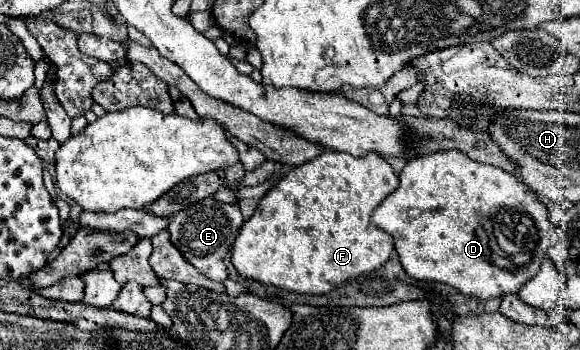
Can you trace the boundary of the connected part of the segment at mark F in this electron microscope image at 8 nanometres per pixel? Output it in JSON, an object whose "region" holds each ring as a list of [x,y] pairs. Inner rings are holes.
{"region":[[[325,150],[317,158],[291,168],[261,198],[255,214],[243,222],[239,230],[233,244],[231,264],[241,278],[255,280],[263,286],[313,296],[327,294],[331,288],[339,288],[359,274],[373,272],[389,260],[393,252],[393,238],[371,224],[371,212],[397,186],[399,178],[393,174],[393,168],[385,158],[377,158],[377,154],[371,154],[369,158],[353,158],[345,152]]]}

